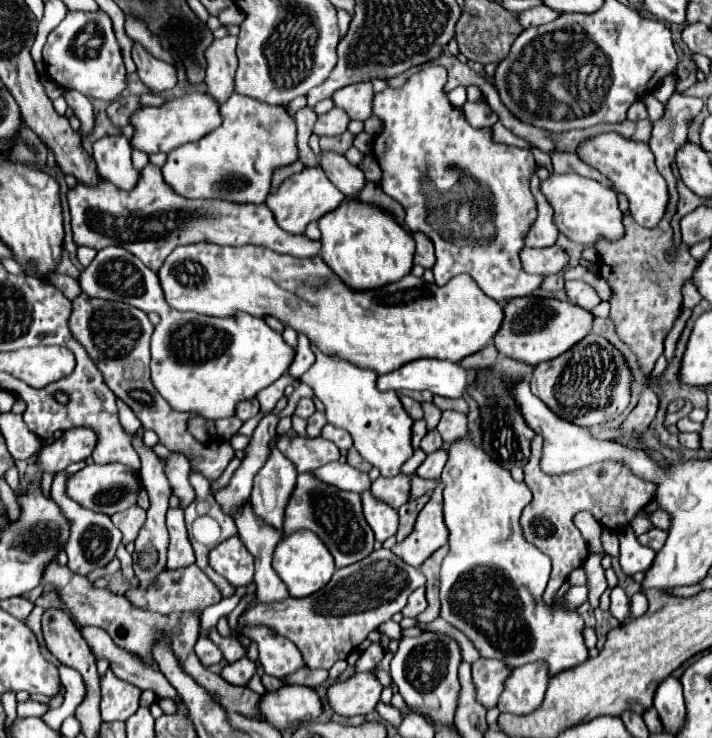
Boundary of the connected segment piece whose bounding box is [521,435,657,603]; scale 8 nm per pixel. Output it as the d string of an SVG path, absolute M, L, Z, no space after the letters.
M535 435L531 441L531 457L525 471L525 483L533 493L533 501L523 509L521 515L521 529L525 541L535 545L539 551L551 557L553 571L549 585L543 593L543 603L553 603L559 587L567 581L567 575L581 567L587 559L585 541L579 533L579 529L573 523L573 517L581 511L589 511L605 529L619 531L631 525L631 521L637 517L637 513L655 499L657 485L651 481L645 481L629 471L627 465L621 461L601 461L593 463L585 469L577 469L573 473L563 475L547 475L541 471L541 455L543 455L543 437Z

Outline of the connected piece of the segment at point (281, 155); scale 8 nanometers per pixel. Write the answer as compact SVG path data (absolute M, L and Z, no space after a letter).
M233 93L223 105L221 105L221 117L223 123L205 135L199 141L187 143L179 149L173 149L167 157L167 163L163 165L163 177L171 185L175 193L181 193L183 197L195 197L195 199L209 199L209 197L225 197L229 201L245 201L245 203L263 203L265 193L271 189L273 173L279 167L291 165L299 159L297 149L297 131L295 121L287 115L283 107L275 107L239 93Z

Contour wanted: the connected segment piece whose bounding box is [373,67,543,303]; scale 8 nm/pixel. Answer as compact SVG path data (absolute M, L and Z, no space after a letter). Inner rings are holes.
M423 67L419 73L411 75L401 89L385 89L383 93L375 93L373 113L383 121L383 131L373 139L375 157L383 169L381 189L403 205L407 213L405 225L411 231L425 233L433 241L437 255L433 275L437 285L445 285L451 277L467 273L479 285L481 291L485 291L491 299L499 303L503 303L505 299L529 295L543 281L539 275L525 273L519 261L519 251L523 249L525 233L537 217L535 199L529 189L531 175L537 169L535 157L531 149L493 143L491 129L473 129L465 121L461 109L453 107L447 95L443 93L445 81L447 73L443 67ZM451 163L457 163L457 167L461 167L469 179L477 181L477 185L485 189L473 189L473 193L471 189L455 191L453 187L461 183L461 175L457 171L447 169ZM425 181L429 181L433 189L425 191Z

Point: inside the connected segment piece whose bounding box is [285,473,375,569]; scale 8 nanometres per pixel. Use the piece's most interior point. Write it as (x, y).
(336, 516)

